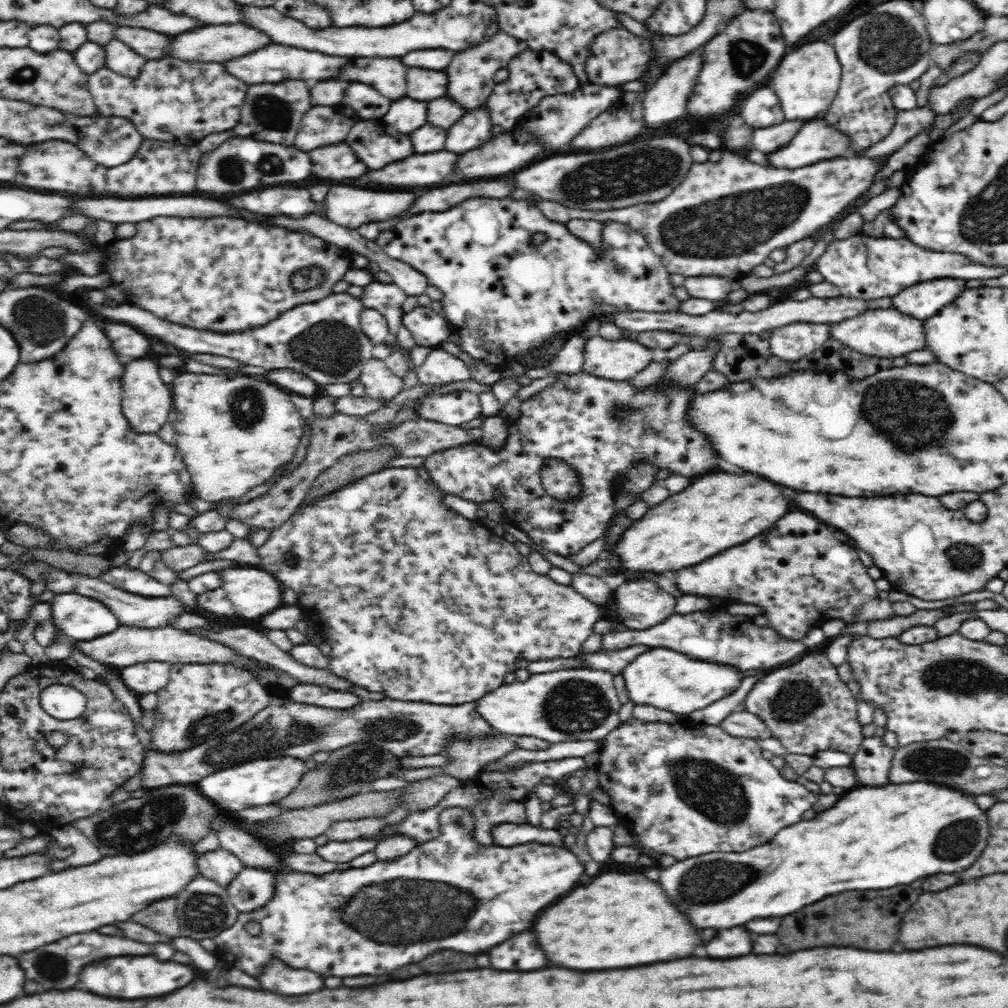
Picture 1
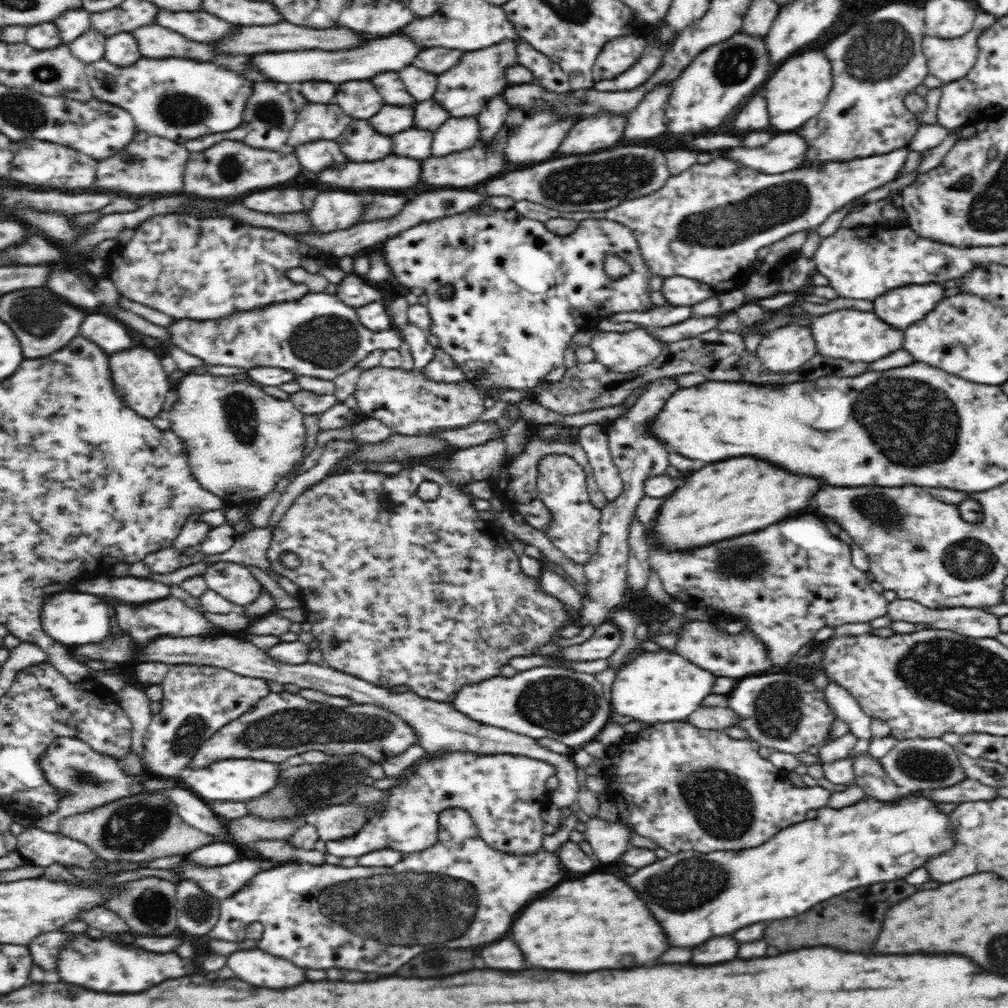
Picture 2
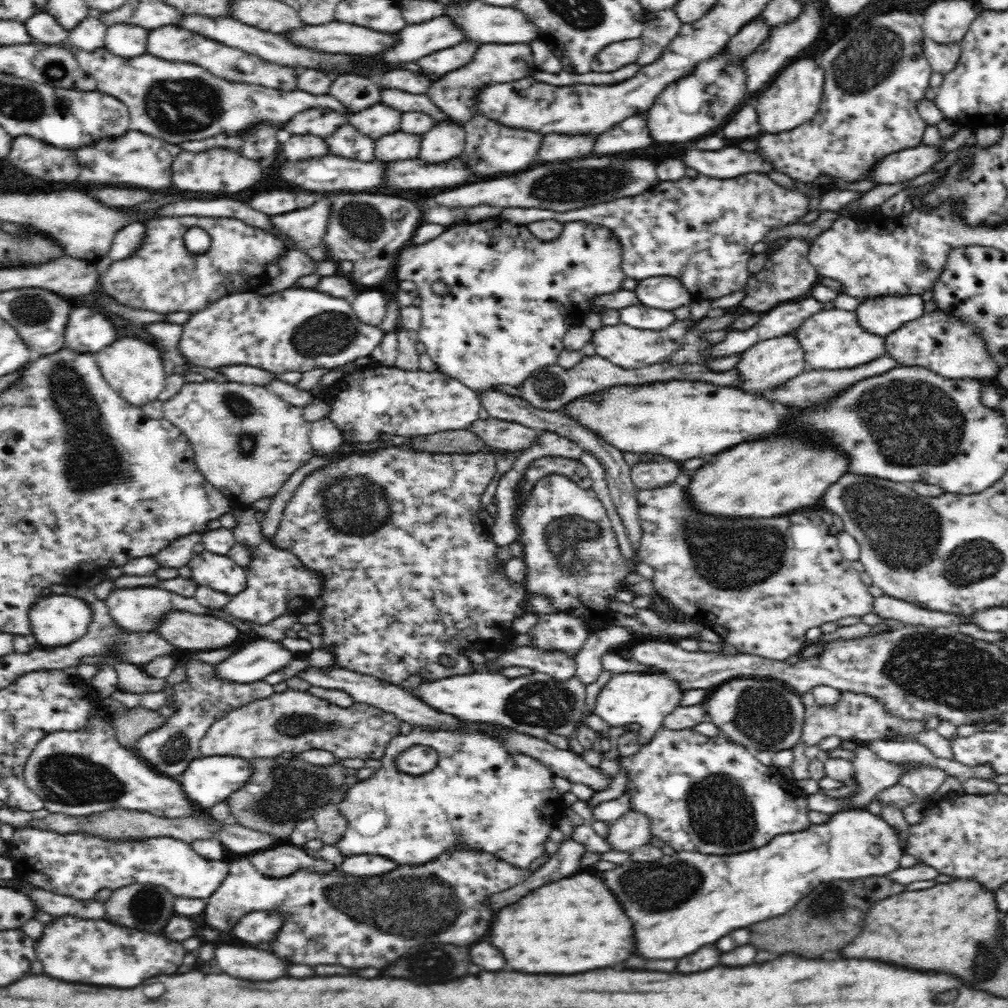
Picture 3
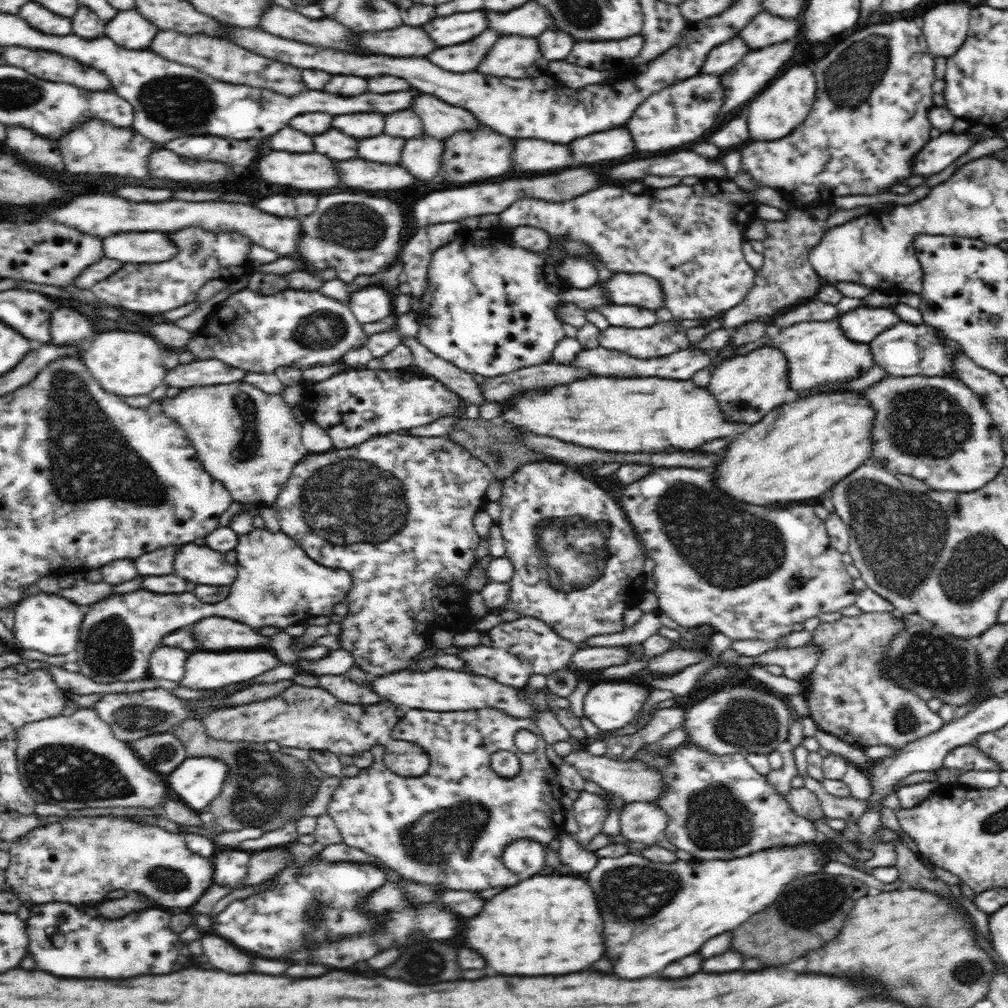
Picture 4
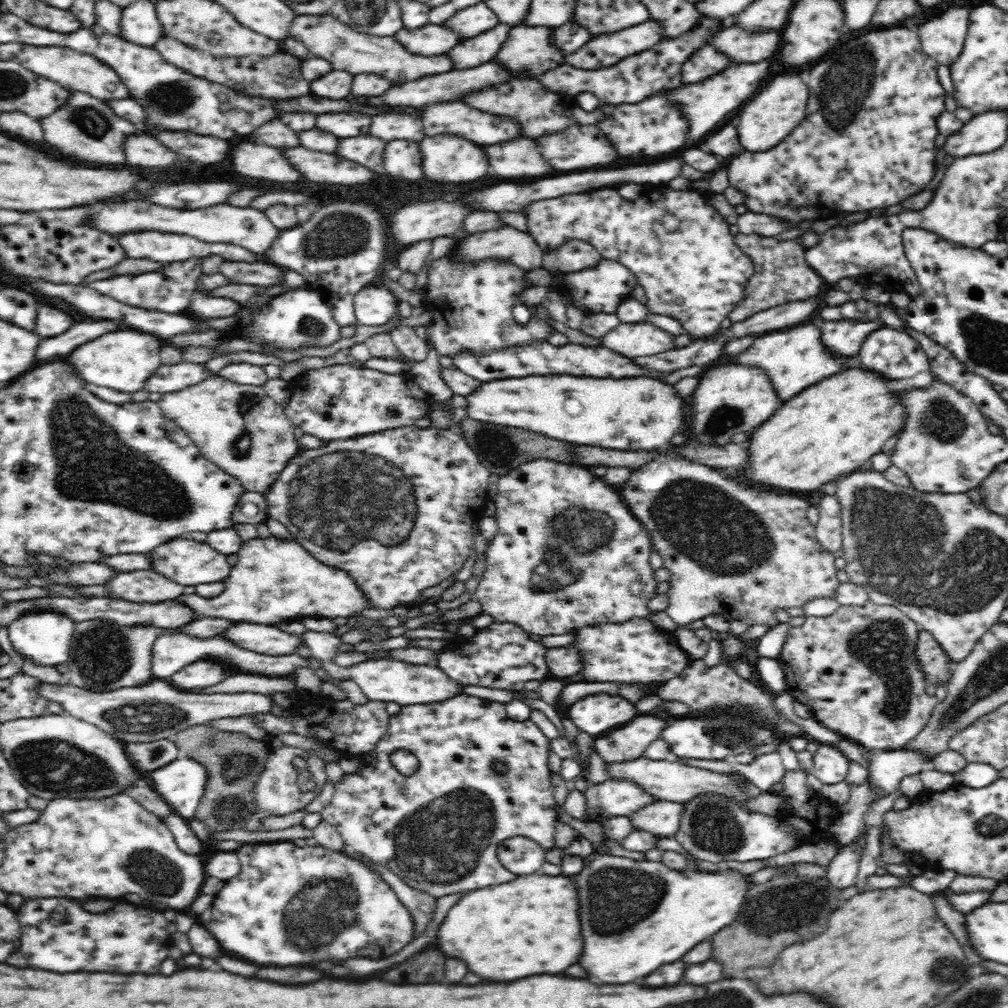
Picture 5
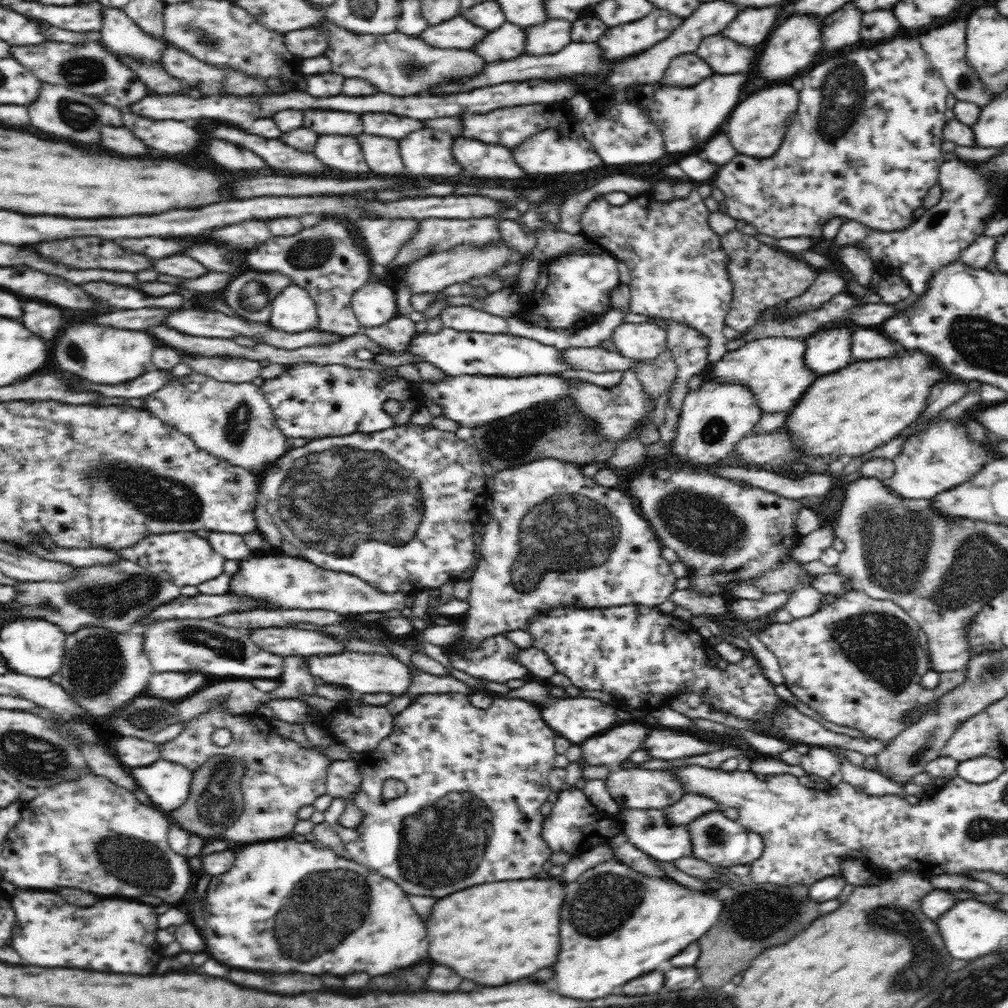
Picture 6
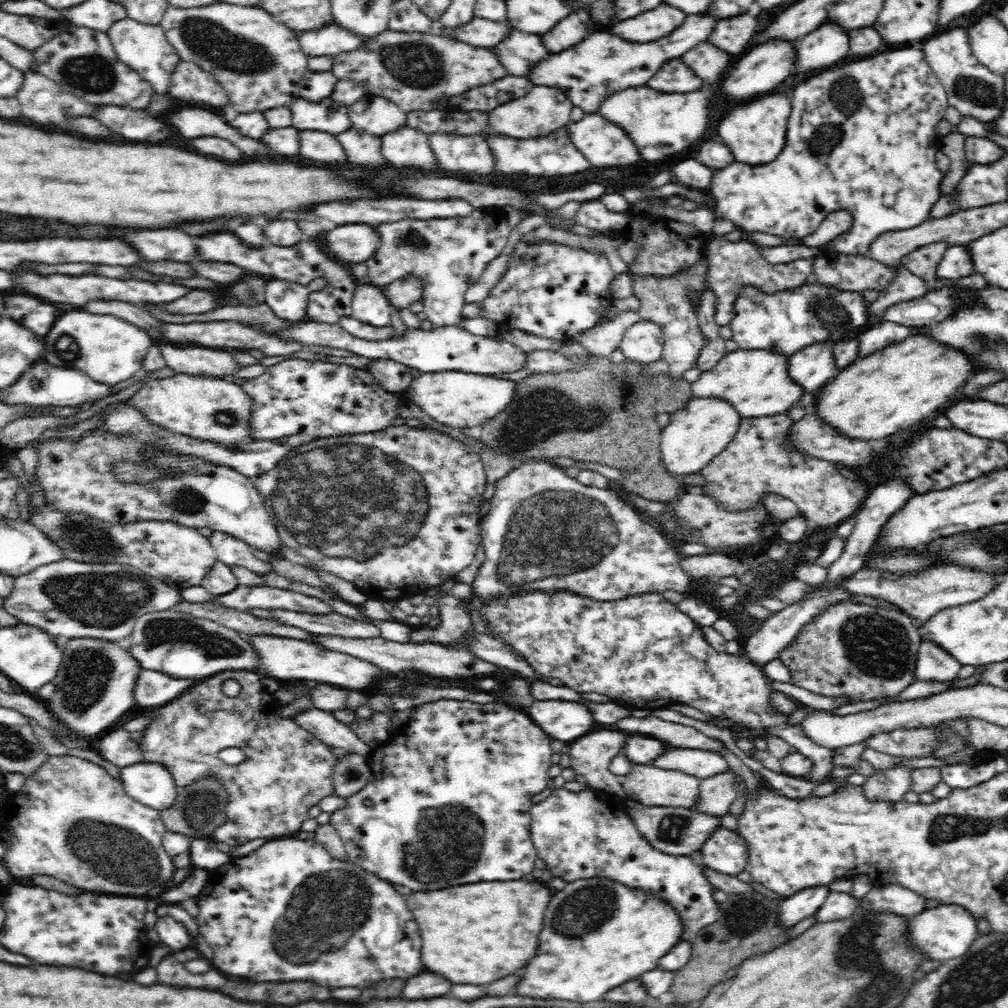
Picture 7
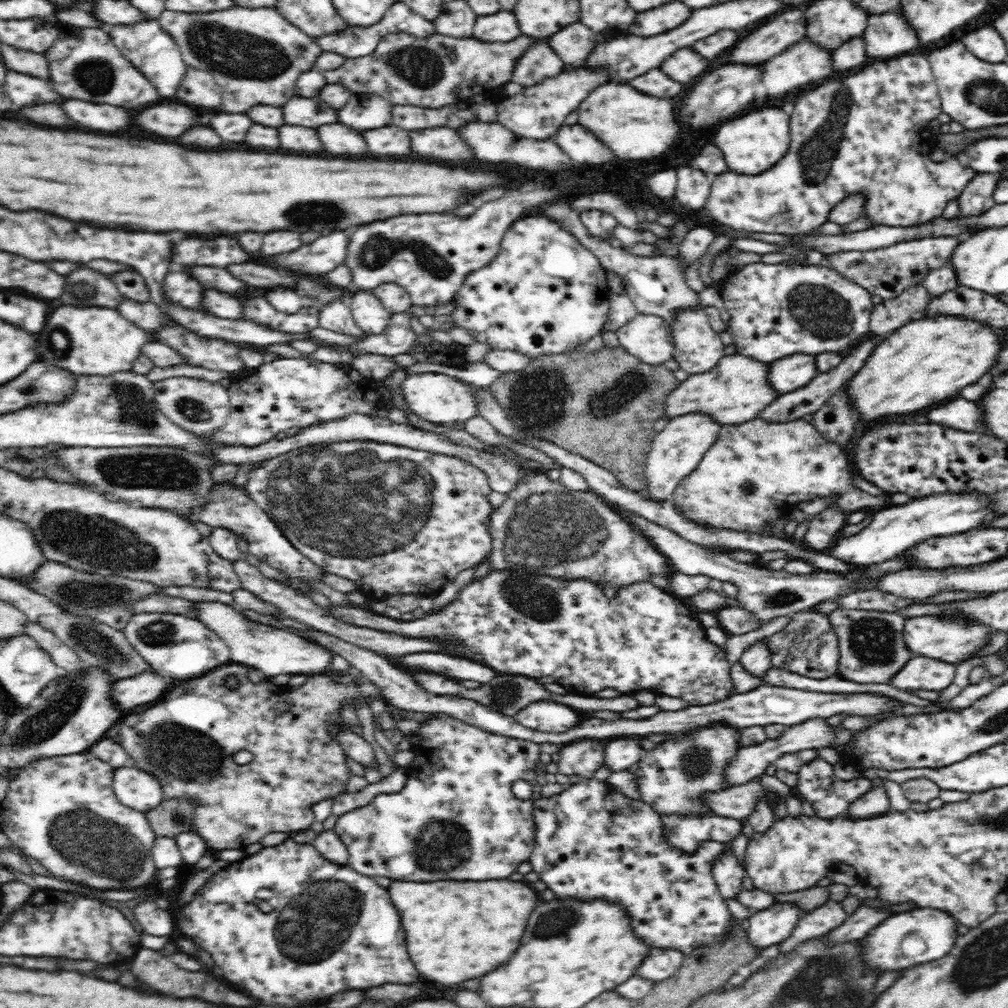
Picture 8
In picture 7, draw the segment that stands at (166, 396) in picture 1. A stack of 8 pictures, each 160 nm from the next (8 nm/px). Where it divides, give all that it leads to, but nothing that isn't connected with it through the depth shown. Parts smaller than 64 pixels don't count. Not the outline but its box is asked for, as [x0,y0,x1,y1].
[46,312,154,385]

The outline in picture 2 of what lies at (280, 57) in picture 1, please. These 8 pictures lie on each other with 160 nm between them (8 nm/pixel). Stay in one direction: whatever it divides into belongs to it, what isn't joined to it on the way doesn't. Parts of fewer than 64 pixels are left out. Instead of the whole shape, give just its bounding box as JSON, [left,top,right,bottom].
[250,36,420,84]

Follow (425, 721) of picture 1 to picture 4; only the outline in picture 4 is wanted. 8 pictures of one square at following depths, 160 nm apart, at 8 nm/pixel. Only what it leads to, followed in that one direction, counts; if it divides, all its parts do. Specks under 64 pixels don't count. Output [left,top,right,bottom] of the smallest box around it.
[201,684,400,757]

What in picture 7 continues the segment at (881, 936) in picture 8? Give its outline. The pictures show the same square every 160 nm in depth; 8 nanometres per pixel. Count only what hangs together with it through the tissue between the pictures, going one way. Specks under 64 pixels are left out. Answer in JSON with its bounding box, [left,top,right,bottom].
[909,905,982,960]

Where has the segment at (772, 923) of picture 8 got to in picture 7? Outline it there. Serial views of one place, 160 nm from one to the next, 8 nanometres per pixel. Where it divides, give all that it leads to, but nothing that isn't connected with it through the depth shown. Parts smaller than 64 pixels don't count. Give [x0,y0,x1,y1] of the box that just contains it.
[781,884,831,926]

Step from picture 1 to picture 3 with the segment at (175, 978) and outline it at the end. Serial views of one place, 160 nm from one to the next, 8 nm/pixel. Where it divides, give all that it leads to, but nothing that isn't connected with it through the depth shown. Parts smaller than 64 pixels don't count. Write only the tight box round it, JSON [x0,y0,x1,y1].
[36,916,184,988]

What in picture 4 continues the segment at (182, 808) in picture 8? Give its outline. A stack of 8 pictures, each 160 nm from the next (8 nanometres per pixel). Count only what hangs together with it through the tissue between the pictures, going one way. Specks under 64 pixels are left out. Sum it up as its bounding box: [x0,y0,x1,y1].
[172,718,317,833]

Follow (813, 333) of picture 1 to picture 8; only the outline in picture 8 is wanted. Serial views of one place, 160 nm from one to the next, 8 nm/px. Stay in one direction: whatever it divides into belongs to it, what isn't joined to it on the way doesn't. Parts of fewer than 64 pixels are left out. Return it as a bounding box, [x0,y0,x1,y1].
[642,410,723,500]

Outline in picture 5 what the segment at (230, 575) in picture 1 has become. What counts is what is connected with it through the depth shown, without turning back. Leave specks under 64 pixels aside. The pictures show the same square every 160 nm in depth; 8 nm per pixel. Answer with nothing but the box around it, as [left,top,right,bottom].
[150,536,231,586]

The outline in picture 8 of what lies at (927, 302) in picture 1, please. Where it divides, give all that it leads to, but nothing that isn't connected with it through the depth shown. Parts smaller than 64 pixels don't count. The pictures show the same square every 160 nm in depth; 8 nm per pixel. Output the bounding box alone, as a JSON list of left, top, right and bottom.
[769,354,820,395]

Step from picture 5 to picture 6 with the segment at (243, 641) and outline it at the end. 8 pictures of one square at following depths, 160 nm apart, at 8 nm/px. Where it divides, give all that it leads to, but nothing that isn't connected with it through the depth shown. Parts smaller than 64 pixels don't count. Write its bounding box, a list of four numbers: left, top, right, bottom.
[250,626,344,656]

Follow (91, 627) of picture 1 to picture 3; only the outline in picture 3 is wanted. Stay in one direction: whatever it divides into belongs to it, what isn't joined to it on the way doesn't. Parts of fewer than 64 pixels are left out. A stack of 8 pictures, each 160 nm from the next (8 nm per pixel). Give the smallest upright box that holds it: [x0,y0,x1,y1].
[29,594,93,648]

